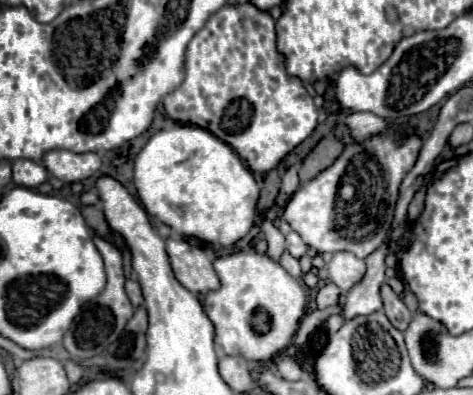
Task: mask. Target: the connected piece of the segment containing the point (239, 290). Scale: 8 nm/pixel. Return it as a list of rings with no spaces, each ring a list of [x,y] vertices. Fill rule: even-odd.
[[[256,251],[218,257],[214,261],[214,269],[222,285],[220,289],[206,293],[202,297],[202,305],[208,319],[214,325],[216,345],[226,355],[240,355],[248,361],[264,363],[274,359],[278,353],[282,353],[290,345],[294,333],[298,331],[300,317],[306,305],[306,297],[302,295],[302,285],[296,279],[292,279],[280,267],[280,263]],[[254,307],[264,307],[272,317],[272,329],[264,335],[256,333],[250,327],[250,317]],[[286,337],[288,337],[288,345],[286,345]]]

